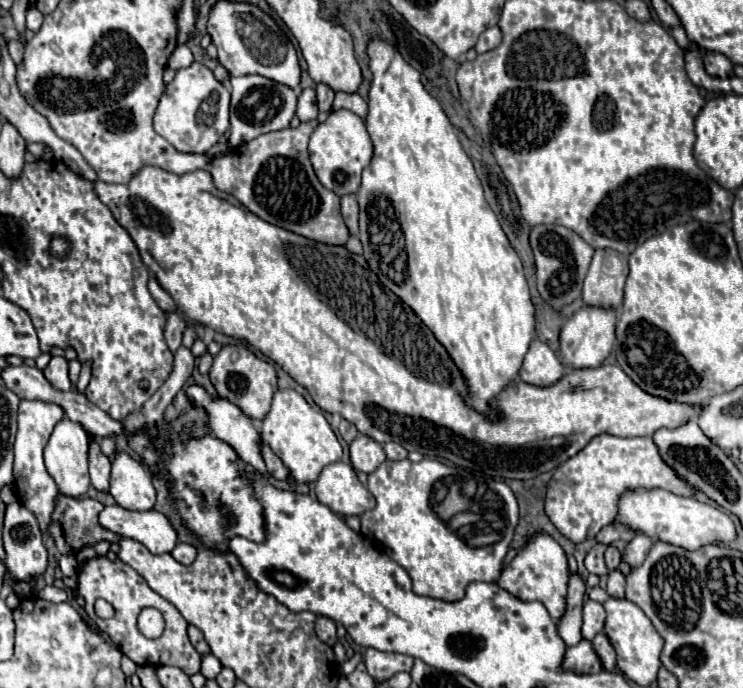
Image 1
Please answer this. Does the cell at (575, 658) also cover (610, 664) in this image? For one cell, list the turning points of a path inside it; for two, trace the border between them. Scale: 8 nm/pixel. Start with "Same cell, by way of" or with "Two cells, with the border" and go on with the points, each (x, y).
Two cells, with the border (592, 641), (594, 650), (596, 651), (596, 654), (600, 657), (603, 669)

